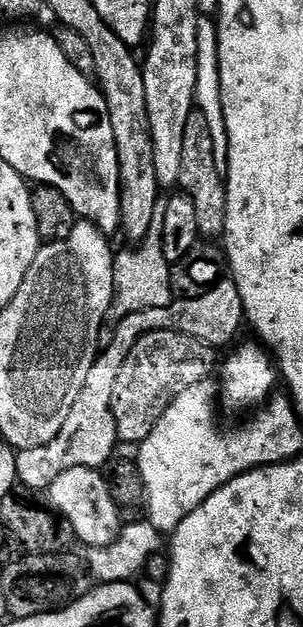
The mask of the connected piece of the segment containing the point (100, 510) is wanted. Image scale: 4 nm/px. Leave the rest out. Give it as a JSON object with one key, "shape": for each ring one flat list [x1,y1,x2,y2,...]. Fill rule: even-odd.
{"shape":[[71,468,63,476,55,476,49,485,47,497,53,507,71,524,76,541,86,542,86,547,110,546,123,529,122,511,111,496,101,470]]}

